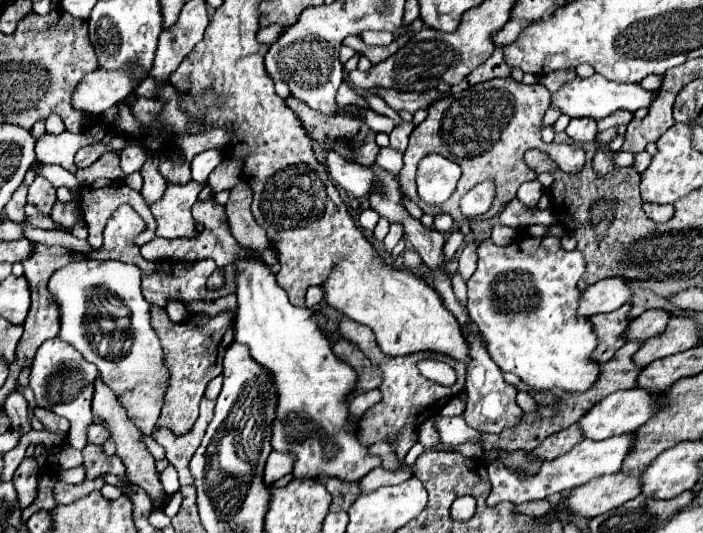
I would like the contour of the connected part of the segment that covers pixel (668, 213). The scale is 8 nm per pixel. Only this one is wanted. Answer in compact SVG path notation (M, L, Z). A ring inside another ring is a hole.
M644 203L644 213L654 223L666 223L668 219L672 219L674 207L672 205L652 205L652 203Z

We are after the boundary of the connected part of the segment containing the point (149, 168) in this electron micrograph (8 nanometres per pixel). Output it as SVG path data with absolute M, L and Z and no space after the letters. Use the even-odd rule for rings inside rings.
M148 155L148 161L142 167L142 177L144 177L142 197L148 205L152 205L164 195L164 189L168 187L164 177L158 173L158 157L156 155Z

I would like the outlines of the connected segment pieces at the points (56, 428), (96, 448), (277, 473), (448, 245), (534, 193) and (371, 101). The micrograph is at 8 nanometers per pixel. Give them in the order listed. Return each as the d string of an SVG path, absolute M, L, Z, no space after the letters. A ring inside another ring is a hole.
M36 407L34 409L34 415L36 415L36 419L44 425L44 429L46 431L52 431L52 433L68 433L68 427L70 427L70 423L64 419L64 417L58 417L58 415L54 415L52 411L48 411L48 409L42 409L42 407Z
M86 443L86 447L82 449L82 457L84 457L82 467L86 469L88 479L94 479L96 475L102 475L102 473L114 473L124 479L122 461L116 455L112 455L112 459L104 459L104 455L100 455L100 445Z
M272 451L266 461L266 467L264 467L264 483L272 485L280 477L292 473L294 461L296 461L296 457L288 455L288 451Z
M452 231L452 235L448 237L448 241L444 243L444 259L446 261L450 261L452 257L454 257L454 253L460 249L460 245L464 243L464 237L462 237L462 233L460 231Z
M528 181L522 183L518 189L518 199L526 205L526 209L536 211L538 209L538 201L542 197L542 185L538 181Z
M367 95L364 99L370 105L371 109L394 120L396 126L401 122L399 114L388 107L382 98L375 95Z

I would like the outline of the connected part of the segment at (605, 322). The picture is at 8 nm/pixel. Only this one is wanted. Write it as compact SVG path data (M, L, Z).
M624 303L620 309L612 313L600 313L592 317L594 331L598 333L598 347L594 351L594 359L598 363L606 363L608 359L612 359L612 355L628 341L624 333L630 325L630 319L628 319L630 309L632 309L632 303Z

